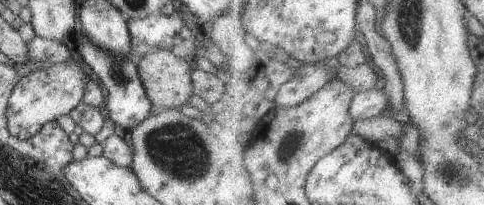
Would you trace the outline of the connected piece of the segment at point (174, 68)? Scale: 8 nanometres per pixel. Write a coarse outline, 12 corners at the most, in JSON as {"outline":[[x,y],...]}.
{"outline":[[155,50],[135,62],[153,107],[194,94],[191,67]]}

